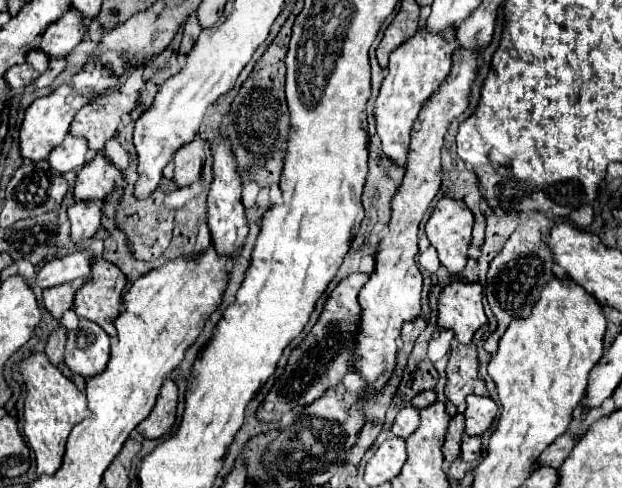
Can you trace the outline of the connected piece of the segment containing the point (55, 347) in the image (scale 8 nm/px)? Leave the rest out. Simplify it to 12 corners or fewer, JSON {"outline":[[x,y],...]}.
{"outline":[[60,325],[46,343],[46,355],[66,375],[66,327]]}

